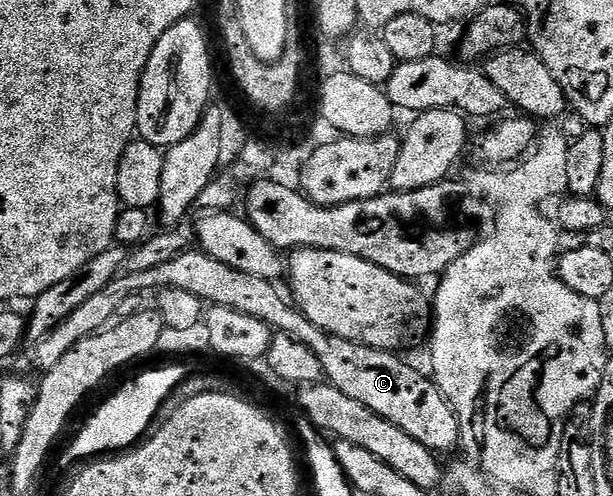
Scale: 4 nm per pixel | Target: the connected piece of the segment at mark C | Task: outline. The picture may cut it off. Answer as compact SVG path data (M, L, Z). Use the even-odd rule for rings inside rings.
M190 248L184 254L175 256L175 260L169 260L167 264L159 264L156 268L147 268L147 272L122 273L113 278L111 284L107 284L107 288L99 288L99 292L95 292L95 296L91 296L91 300L87 300L82 307L77 308L52 333L40 339L41 344L37 348L38 371L44 372L55 368L55 364L59 364L59 360L63 360L63 356L67 356L67 352L71 352L71 348L75 348L75 344L79 344L85 338L90 338L92 334L100 334L102 330L106 329L118 317L119 306L123 300L128 300L136 294L145 294L150 292L149 290L153 290L152 292L178 290L179 292L189 292L191 296L199 296L199 300L210 307L222 306L233 309L235 312L245 313L247 316L267 324L273 332L286 334L291 336L291 340L299 340L303 344L307 344L307 348L311 348L311 352L315 352L315 356L319 356L322 375L327 379L330 386L339 388L339 392L351 396L351 400L359 400L359 404L363 404L363 408L371 408L371 412L375 412L375 416L383 416L383 420L395 424L395 428L403 428L403 432L407 432L407 436L415 436L415 440L419 440L419 444L423 444L432 452L443 454L443 452L455 450L460 445L461 425L456 411L438 388L436 381L428 373L425 373L426 375L420 374L415 367L408 366L401 358L396 358L398 356L396 353L388 350L376 350L370 346L352 342L343 336L335 336L331 332L311 324L311 320L307 320L307 316L302 310L298 310L286 295L286 299L281 295L281 288L280 285L267 280L259 280L259 276L247 276L247 272L235 272L235 268L231 268L227 264L219 264L219 260L215 260L200 248Z

